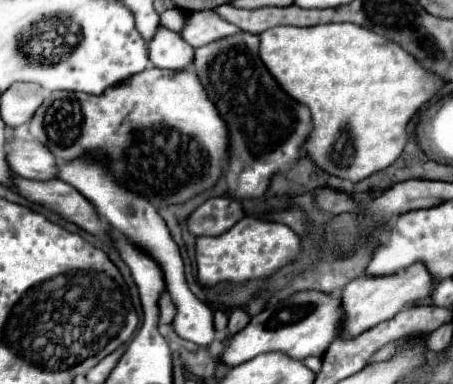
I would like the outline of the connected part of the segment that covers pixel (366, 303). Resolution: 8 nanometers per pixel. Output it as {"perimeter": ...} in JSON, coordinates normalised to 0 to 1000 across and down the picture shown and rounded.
{"perimeter":[[[916,682],[912,693],[898,693],[894,703],[881,703],[872,714],[850,714],[850,719],[792,719],[775,729],[757,766],[753,766],[753,792],[762,807],[762,844],[757,844],[757,875],[766,870],[797,870],[801,859],[868,828],[876,813],[890,802],[943,776],[951,766],[951,745],[960,745],[956,714],[934,693],[934,682]]]}

